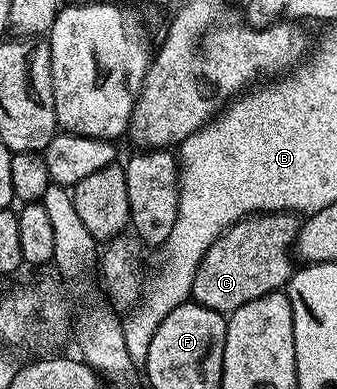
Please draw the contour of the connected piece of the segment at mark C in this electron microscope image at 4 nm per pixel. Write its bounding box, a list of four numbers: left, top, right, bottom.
[191,213,300,313]

